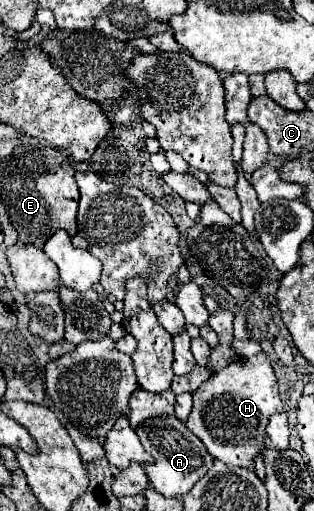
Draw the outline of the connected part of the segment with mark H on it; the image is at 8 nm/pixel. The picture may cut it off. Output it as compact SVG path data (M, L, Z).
M262 354L240 358L228 368L212 374L192 396L194 406L186 420L188 430L204 442L206 450L216 460L228 466L254 470L254 458L264 450L268 418L276 412L284 412L270 360Z

